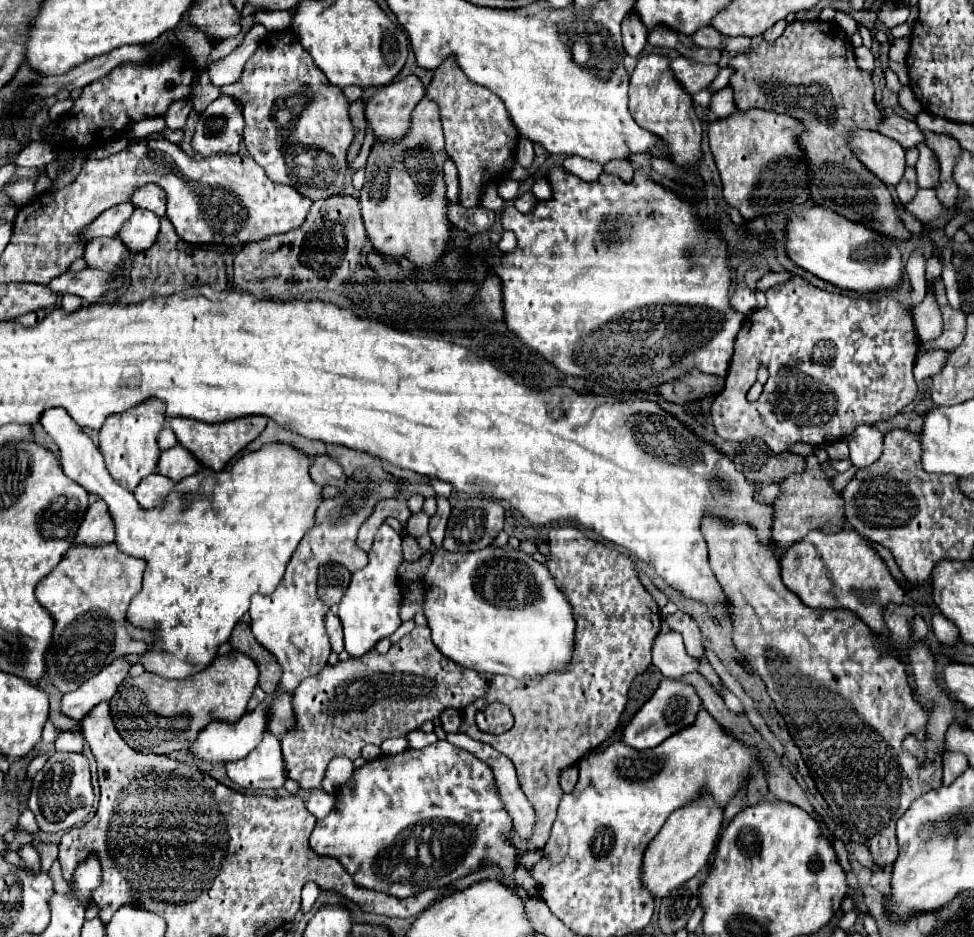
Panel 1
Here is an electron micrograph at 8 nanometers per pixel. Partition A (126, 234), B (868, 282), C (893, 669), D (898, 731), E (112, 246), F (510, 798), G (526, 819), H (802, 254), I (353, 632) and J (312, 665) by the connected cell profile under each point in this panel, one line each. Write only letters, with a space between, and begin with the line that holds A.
A
B H
C D
E
F G
I
J

